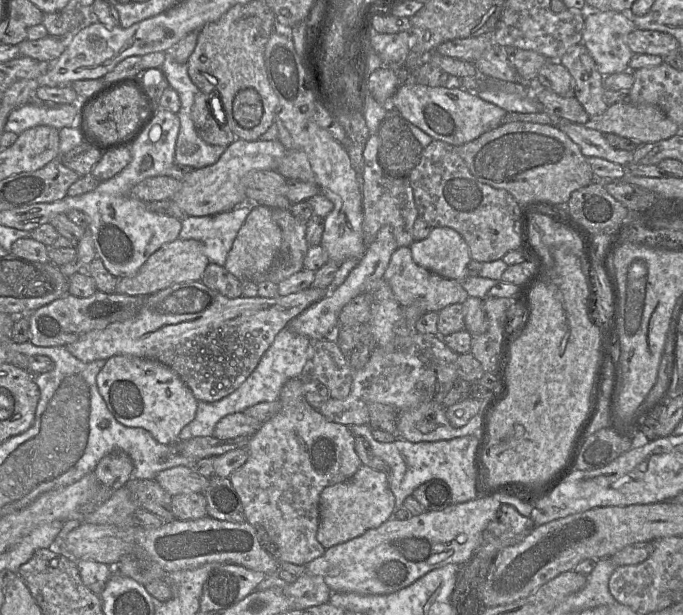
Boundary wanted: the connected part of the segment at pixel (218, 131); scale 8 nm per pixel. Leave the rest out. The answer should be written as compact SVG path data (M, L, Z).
M198 90L191 108L191 118L198 136L208 144L227 147L236 139L222 102L215 93Z

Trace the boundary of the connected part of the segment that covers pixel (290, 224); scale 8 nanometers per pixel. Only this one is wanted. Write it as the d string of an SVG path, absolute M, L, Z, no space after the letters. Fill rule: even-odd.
M271 209L282 232L282 243L269 269L258 278L248 279L254 283L270 281L279 284L303 270L303 261L310 247L306 240L306 221L296 218L289 209Z

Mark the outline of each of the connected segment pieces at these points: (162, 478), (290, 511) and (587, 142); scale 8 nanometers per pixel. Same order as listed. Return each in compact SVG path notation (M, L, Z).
M176 466L159 472L155 481L171 496L183 493L202 493L209 478L196 473L187 466Z
M300 377L285 383L278 401L280 411L251 436L245 446L248 449L247 460L231 473L229 479L242 502L246 521L269 536L273 544L273 551L269 553L280 563L306 566L326 550L316 537L321 492L328 486L349 480L363 464L355 451L355 436L350 428L329 421L306 401Z
M550 115L555 127L564 132L576 143L586 158L598 157L626 166L633 159L634 152L615 149L607 142L604 134L591 125L581 125L566 119Z

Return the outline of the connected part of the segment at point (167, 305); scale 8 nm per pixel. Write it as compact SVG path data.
M200 280L178 283L145 296L144 303L134 316L109 324L103 329L92 330L65 347L73 356L85 363L107 360L116 355L158 361L171 368L182 379L196 400L215 402L234 392L247 379L276 335L288 326L291 320L328 293L328 288L309 287L275 298L241 296L230 299L209 289Z

